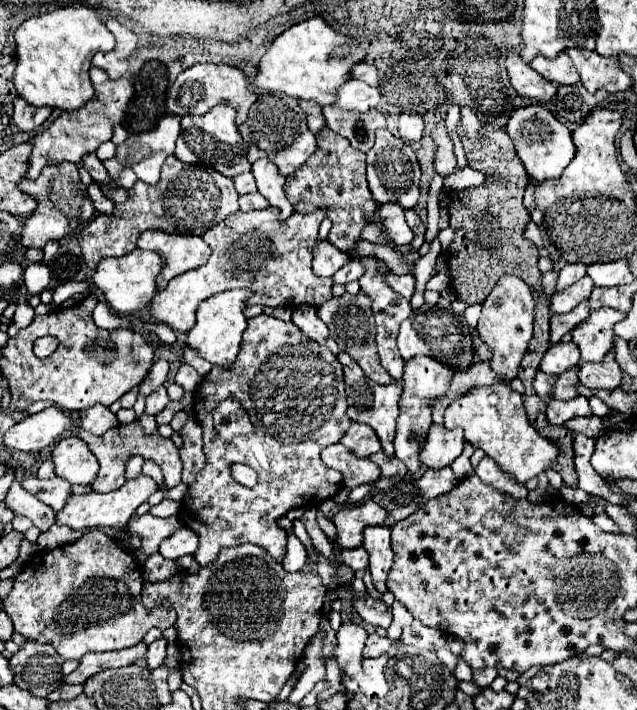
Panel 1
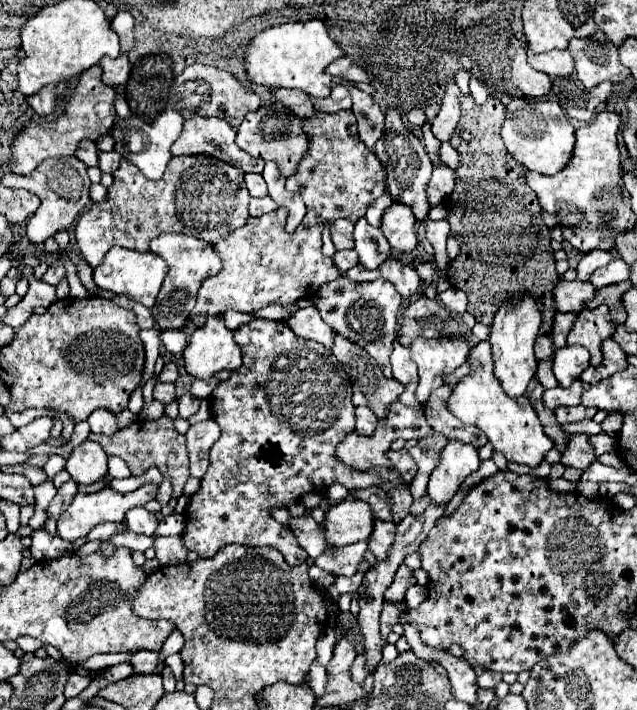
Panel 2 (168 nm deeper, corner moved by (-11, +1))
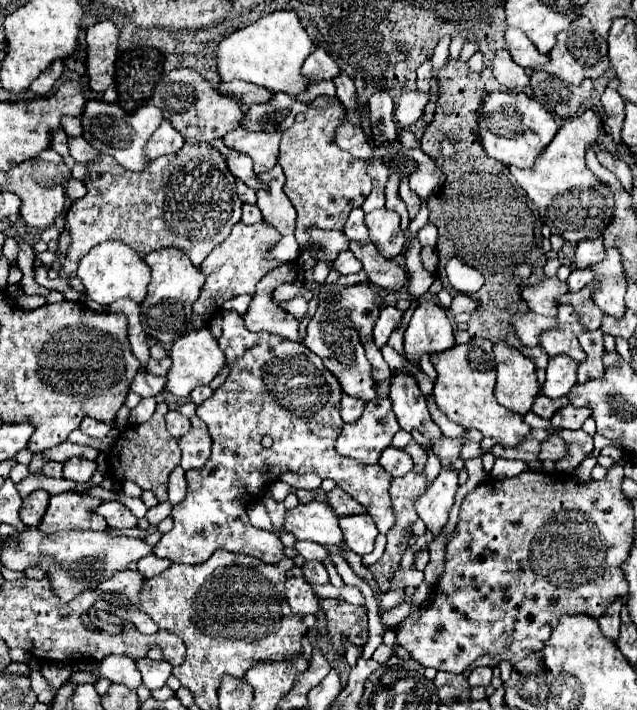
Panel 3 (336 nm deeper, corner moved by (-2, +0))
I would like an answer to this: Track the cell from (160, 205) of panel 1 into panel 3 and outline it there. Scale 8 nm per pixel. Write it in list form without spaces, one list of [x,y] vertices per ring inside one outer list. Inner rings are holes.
[[[184,144],[184,148],[178,154],[160,156],[148,162],[146,170],[140,170],[140,172],[130,172],[118,166],[114,158],[100,154],[98,160],[86,164],[86,180],[84,180],[84,186],[88,190],[86,196],[76,200],[66,214],[66,226],[70,230],[72,244],[62,264],[60,276],[68,278],[76,290],[82,288],[80,280],[70,278],[70,276],[76,272],[80,258],[88,254],[92,246],[106,240],[126,242],[128,246],[136,250],[140,258],[144,258],[150,250],[174,246],[182,250],[184,254],[188,254],[194,266],[200,266],[204,258],[230,234],[232,226],[240,222],[242,202],[236,194],[234,182],[236,178],[230,174],[230,170],[226,170],[226,160],[210,144]]]

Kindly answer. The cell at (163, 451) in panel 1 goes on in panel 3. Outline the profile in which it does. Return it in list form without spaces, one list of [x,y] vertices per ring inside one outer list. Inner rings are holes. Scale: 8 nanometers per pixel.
[[[162,402],[156,406],[156,412],[148,422],[138,426],[126,426],[120,432],[120,438],[110,452],[110,462],[112,462],[110,478],[114,482],[126,482],[126,480],[136,482],[142,490],[150,490],[158,498],[158,502],[168,500],[168,492],[166,492],[168,476],[180,464],[178,442],[166,430],[166,412],[168,406]]]

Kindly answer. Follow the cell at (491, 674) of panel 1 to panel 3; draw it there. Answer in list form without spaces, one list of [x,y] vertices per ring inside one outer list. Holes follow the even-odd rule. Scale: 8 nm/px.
[[[476,668],[468,676],[470,686],[488,686],[492,680],[492,668]]]

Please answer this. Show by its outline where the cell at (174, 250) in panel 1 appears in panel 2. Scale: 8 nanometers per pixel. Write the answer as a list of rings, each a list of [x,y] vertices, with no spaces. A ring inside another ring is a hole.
[[[163,233],[161,237],[155,237],[149,247],[151,247],[153,253],[161,255],[165,259],[167,267],[169,267],[169,273],[163,281],[157,303],[151,309],[151,315],[153,315],[153,319],[155,319],[155,323],[161,331],[183,329],[183,325],[189,321],[191,309],[195,307],[195,295],[197,295],[197,289],[199,289],[201,281],[209,275],[219,273],[219,269],[221,269],[219,255],[217,255],[213,245],[209,245],[209,243],[205,243],[197,237],[175,235],[175,233]]]

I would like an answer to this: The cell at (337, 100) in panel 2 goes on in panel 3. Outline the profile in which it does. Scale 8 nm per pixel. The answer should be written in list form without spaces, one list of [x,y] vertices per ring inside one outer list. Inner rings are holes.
[[[276,92],[270,102],[248,106],[240,126],[246,126],[246,130],[284,132],[286,128],[292,126],[292,120],[296,118],[296,114],[300,114],[304,110],[306,110],[306,104],[300,104],[294,96]]]

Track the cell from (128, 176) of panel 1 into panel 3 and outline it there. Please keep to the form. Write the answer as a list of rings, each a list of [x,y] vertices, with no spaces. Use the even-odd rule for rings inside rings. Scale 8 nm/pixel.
[[[82,136],[78,138],[68,138],[68,148],[70,148],[70,156],[78,162],[78,164],[86,164],[90,160],[98,158],[98,150],[94,150],[90,146],[90,142],[86,142]]]

